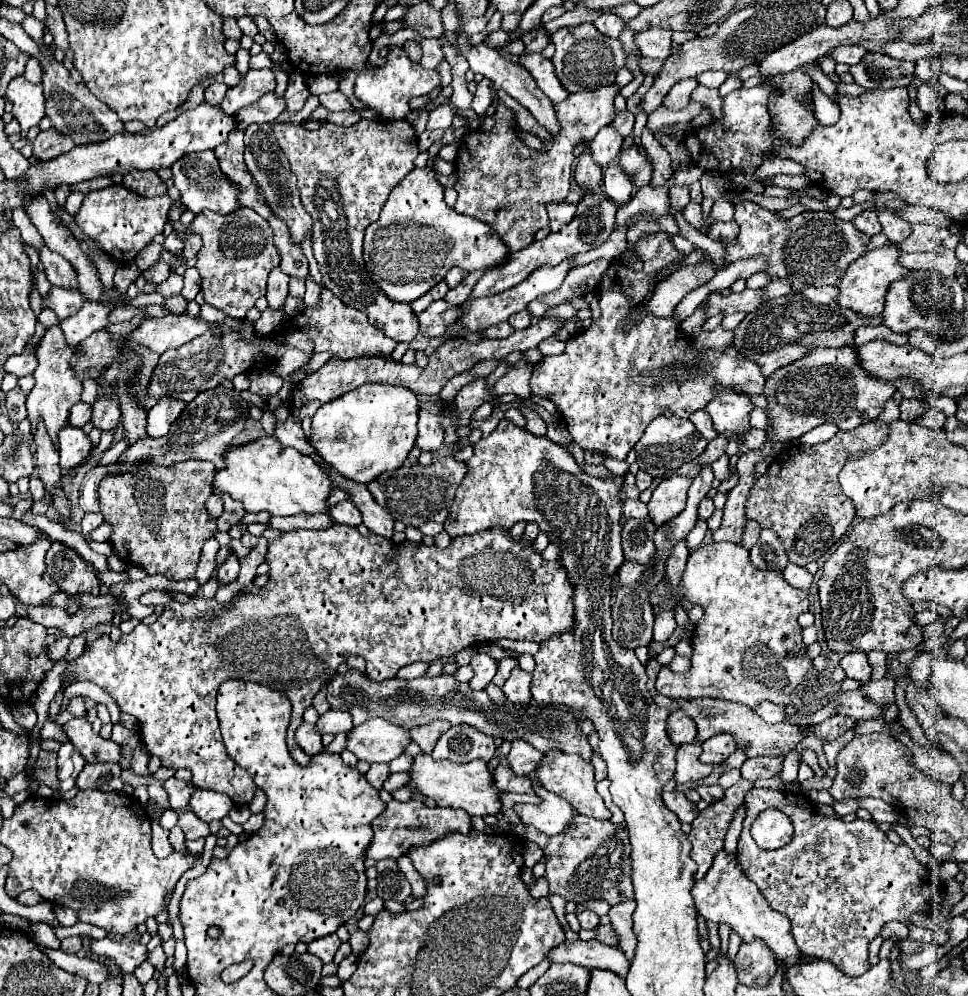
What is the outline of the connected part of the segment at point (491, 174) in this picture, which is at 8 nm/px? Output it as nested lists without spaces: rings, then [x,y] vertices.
[[[611,84],[597,90],[581,90],[577,94],[569,94],[567,100],[553,104],[559,134],[543,140],[543,150],[533,150],[523,144],[523,140],[517,136],[519,124],[515,112],[499,104],[493,116],[493,126],[489,130],[467,130],[459,142],[455,160],[455,190],[459,196],[455,210],[489,224],[493,230],[497,230],[497,234],[501,234],[511,252],[529,246],[529,242],[534,241],[537,230],[549,224],[545,210],[547,202],[567,198],[571,164],[575,158],[573,148],[581,142],[593,140],[605,122],[613,120],[613,98],[617,92],[617,86]]]

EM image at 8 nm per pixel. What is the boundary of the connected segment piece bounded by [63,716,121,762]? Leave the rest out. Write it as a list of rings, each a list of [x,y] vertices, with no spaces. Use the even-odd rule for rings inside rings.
[[[85,716],[71,718],[69,722],[65,722],[63,732],[87,762],[119,762],[121,760],[121,746],[115,744],[113,740],[105,740],[99,734],[95,734]]]

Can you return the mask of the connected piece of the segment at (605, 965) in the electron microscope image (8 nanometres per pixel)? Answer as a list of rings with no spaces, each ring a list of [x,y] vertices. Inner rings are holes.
[[[599,940],[563,942],[561,946],[557,946],[557,950],[553,950],[553,954],[549,954],[549,960],[571,962],[571,964],[599,968],[599,970],[611,970],[621,978],[627,976],[629,966],[631,966],[631,960],[623,954],[621,948],[601,944]]]

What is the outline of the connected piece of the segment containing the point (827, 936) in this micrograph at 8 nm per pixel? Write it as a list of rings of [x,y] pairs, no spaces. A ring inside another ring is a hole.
[[[753,788],[745,796],[747,800],[747,818],[743,822],[743,830],[739,836],[737,858],[743,866],[743,872],[751,882],[757,884],[759,892],[767,898],[769,906],[781,914],[785,914],[791,922],[791,934],[795,938],[797,948],[819,960],[833,962],[847,976],[861,976],[869,970],[867,962],[867,946],[879,936],[883,924],[891,920],[899,920],[911,926],[911,914],[917,912],[927,916],[927,902],[933,896],[923,896],[927,892],[929,874],[923,864],[917,862],[911,848],[907,844],[893,844],[883,830],[879,830],[875,820],[853,820],[843,822],[841,818],[827,818],[819,814],[813,806],[807,804],[805,794],[797,792],[781,792],[769,788]],[[767,808],[777,808],[789,816],[793,824],[793,838],[779,850],[763,850],[751,838],[751,824],[759,816],[759,812]]]

